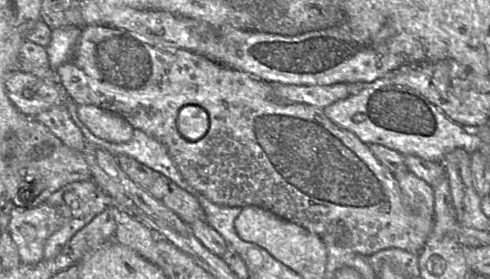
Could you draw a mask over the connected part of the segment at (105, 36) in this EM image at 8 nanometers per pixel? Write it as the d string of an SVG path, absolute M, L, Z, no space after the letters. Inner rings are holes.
M97 25L97 28L86 28L85 30L82 30L80 38L84 39L85 37L86 39L90 39L90 41L88 41L87 48L82 51L81 47L76 45L72 51L70 60L55 69L58 80L67 91L69 97L72 98L77 105L95 105L120 115L128 121L134 129L139 129L161 142L167 148L173 163L181 173L182 177L193 189L201 193L211 202L226 207L243 208L247 205L262 207L282 219L304 227L308 231L320 237L324 236L330 230L341 226L344 229L344 239L342 240L342 244L347 245L350 250L364 256L392 247L404 249L412 253L419 253L424 247L434 228L434 220L424 219L411 214L406 209L403 202L399 183L394 174L377 159L366 143L361 141L359 137L351 131L346 130L332 122L326 116L323 109L304 103L283 102L278 99L272 84L269 82L243 71L236 70L220 62L213 61L203 55L181 49L168 49L155 46L137 33L130 32L127 29L121 29L110 25ZM125 38L129 39L131 44L140 48L140 50L130 50L130 53L132 51L134 57L120 53L111 56L111 53L102 52L102 50L97 52L99 50L99 46L95 45L94 40L105 42L125 42ZM190 104L202 107L206 111L209 119L207 132L202 138L196 141L185 139L178 132L176 125L176 118L179 109L184 105Z

